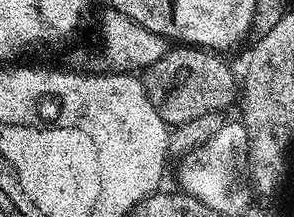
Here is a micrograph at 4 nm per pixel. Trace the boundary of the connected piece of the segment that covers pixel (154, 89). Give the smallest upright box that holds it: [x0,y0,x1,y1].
[141,45,239,125]

